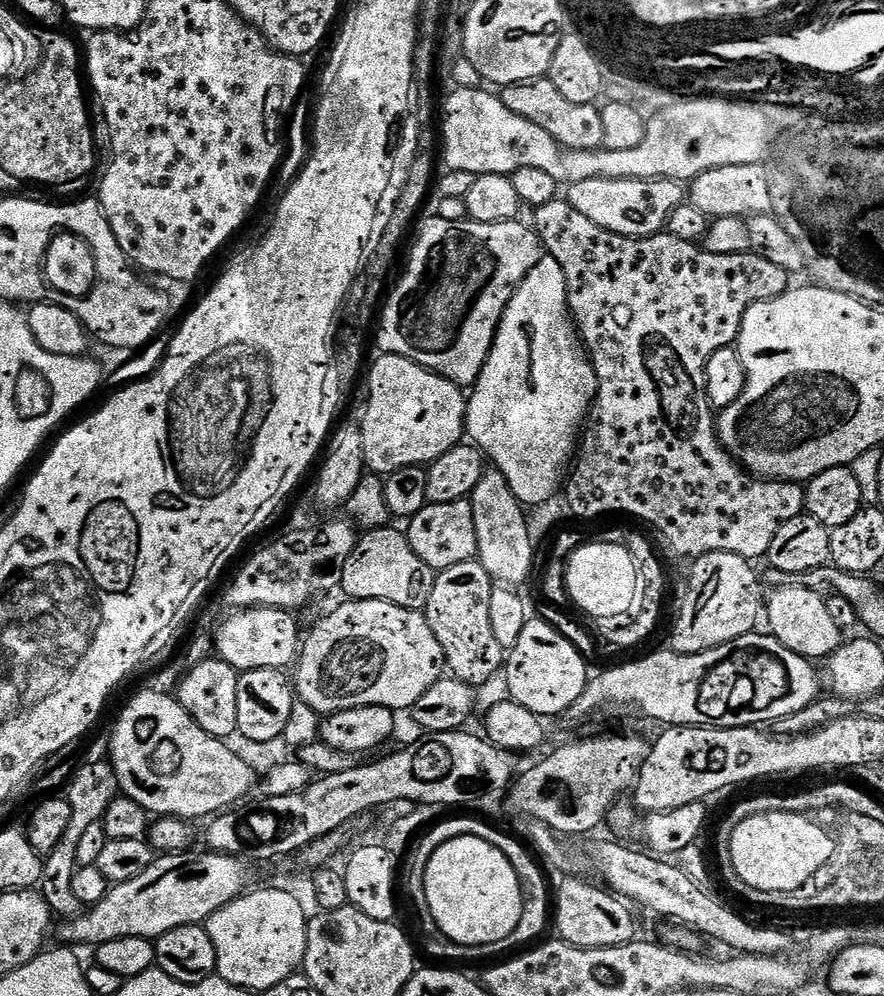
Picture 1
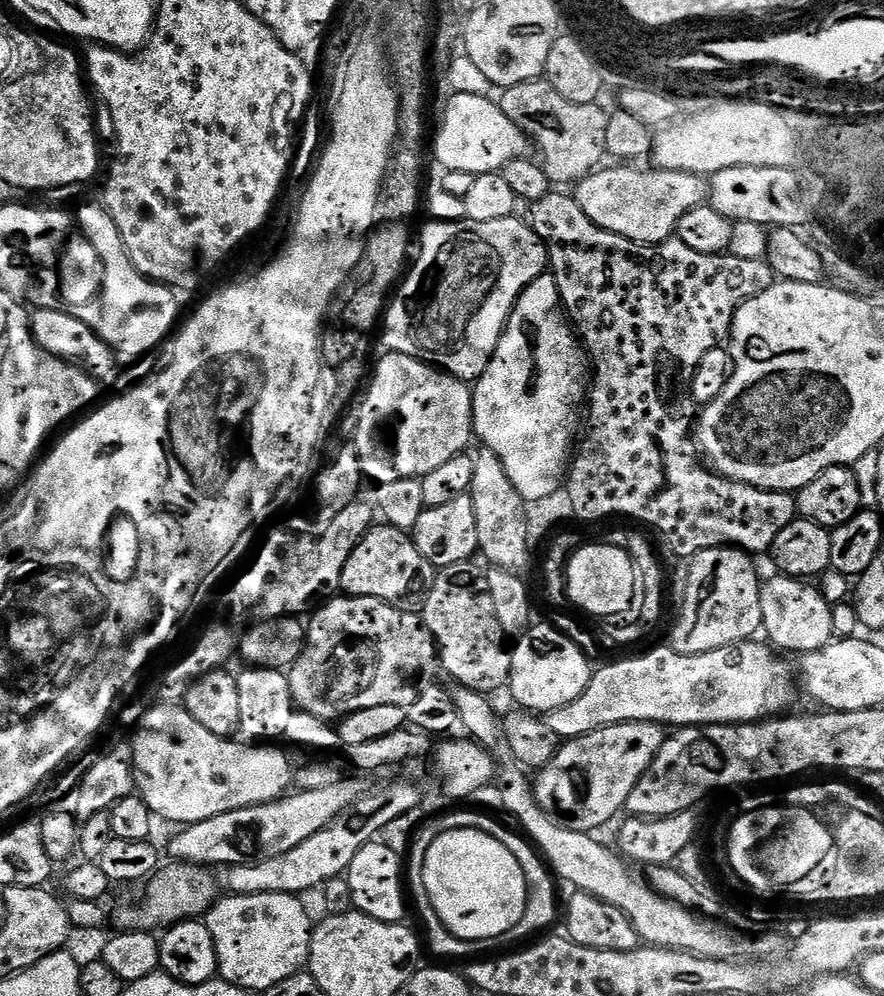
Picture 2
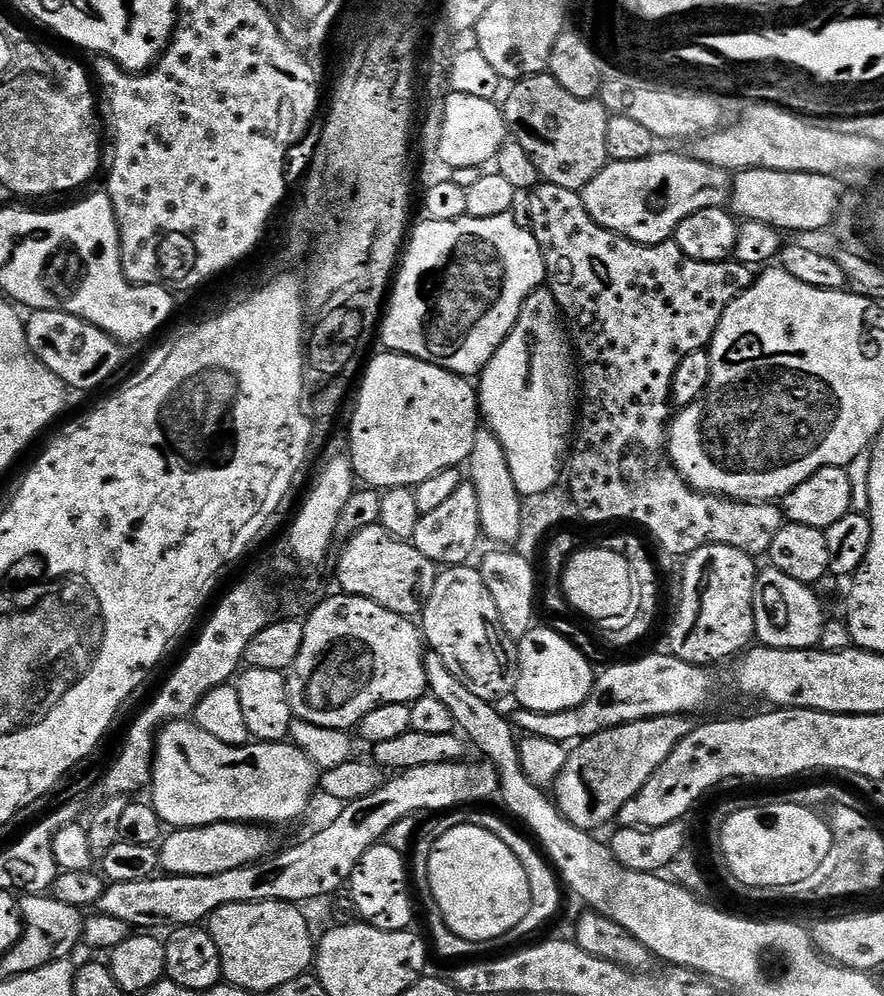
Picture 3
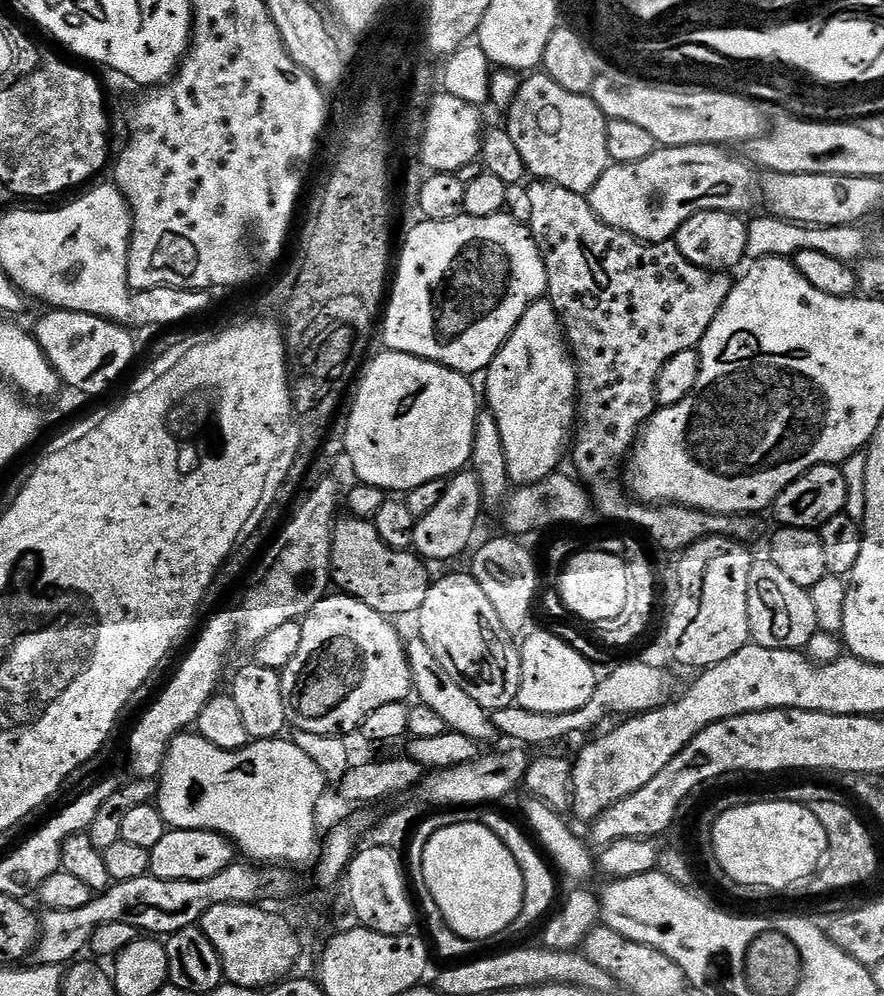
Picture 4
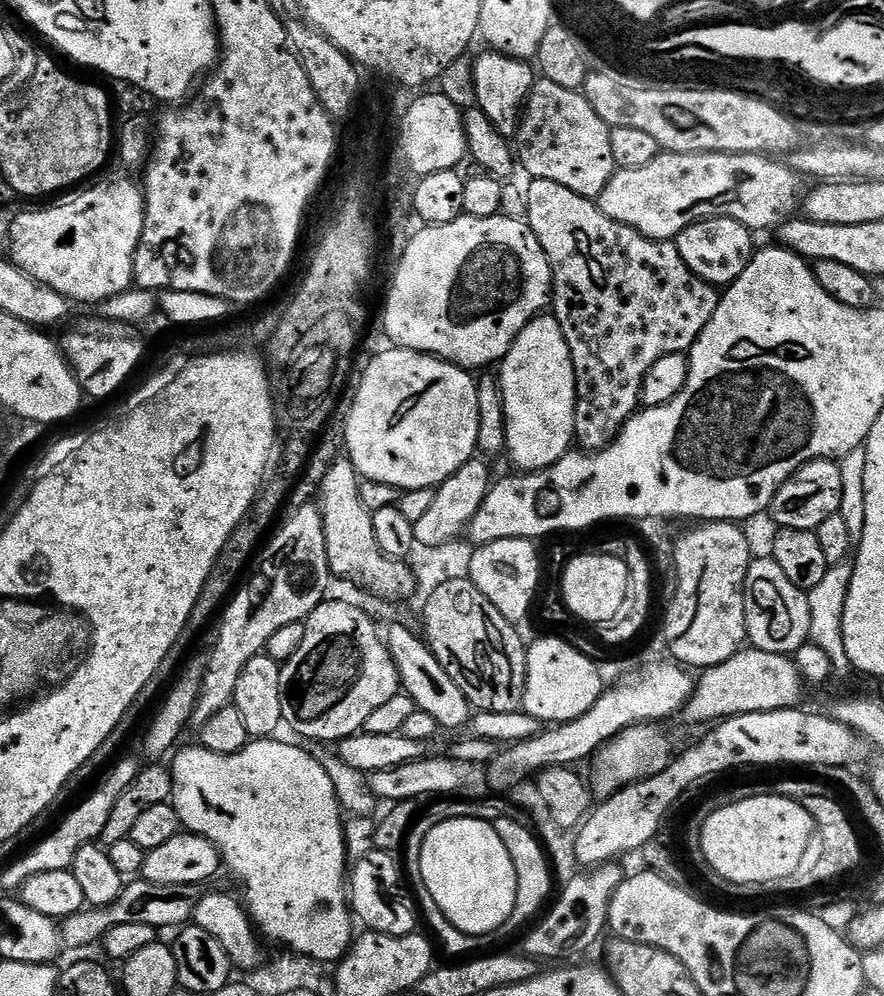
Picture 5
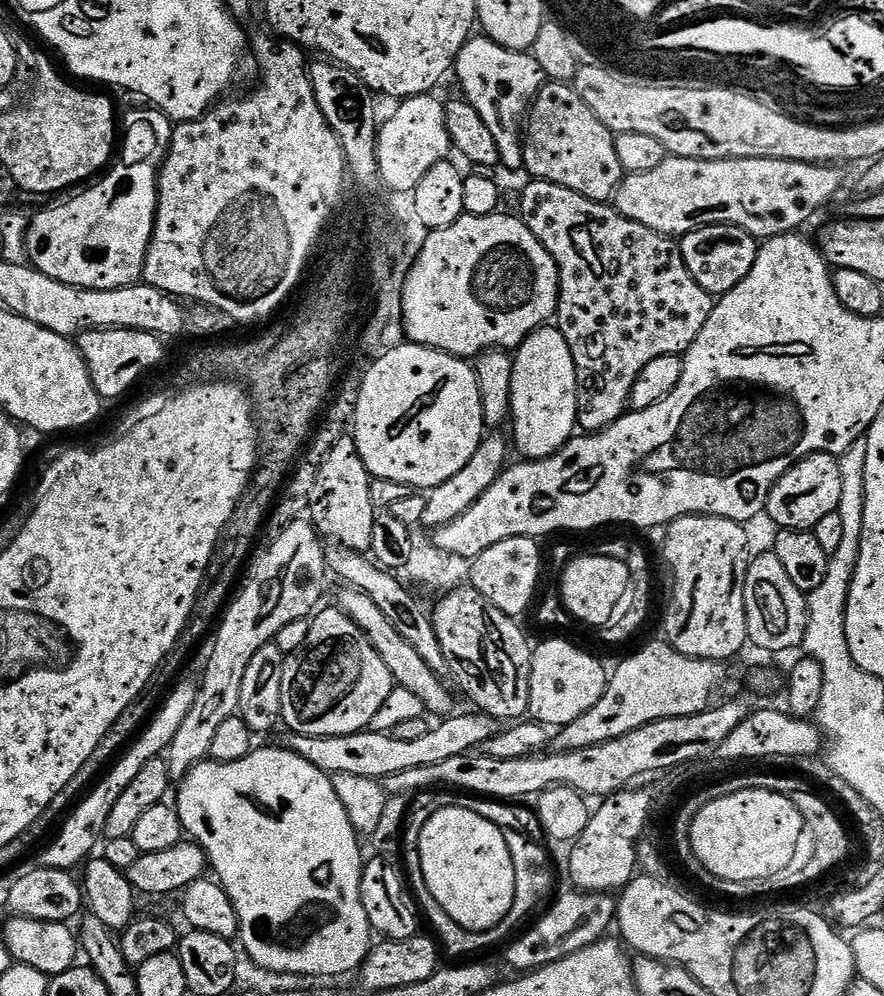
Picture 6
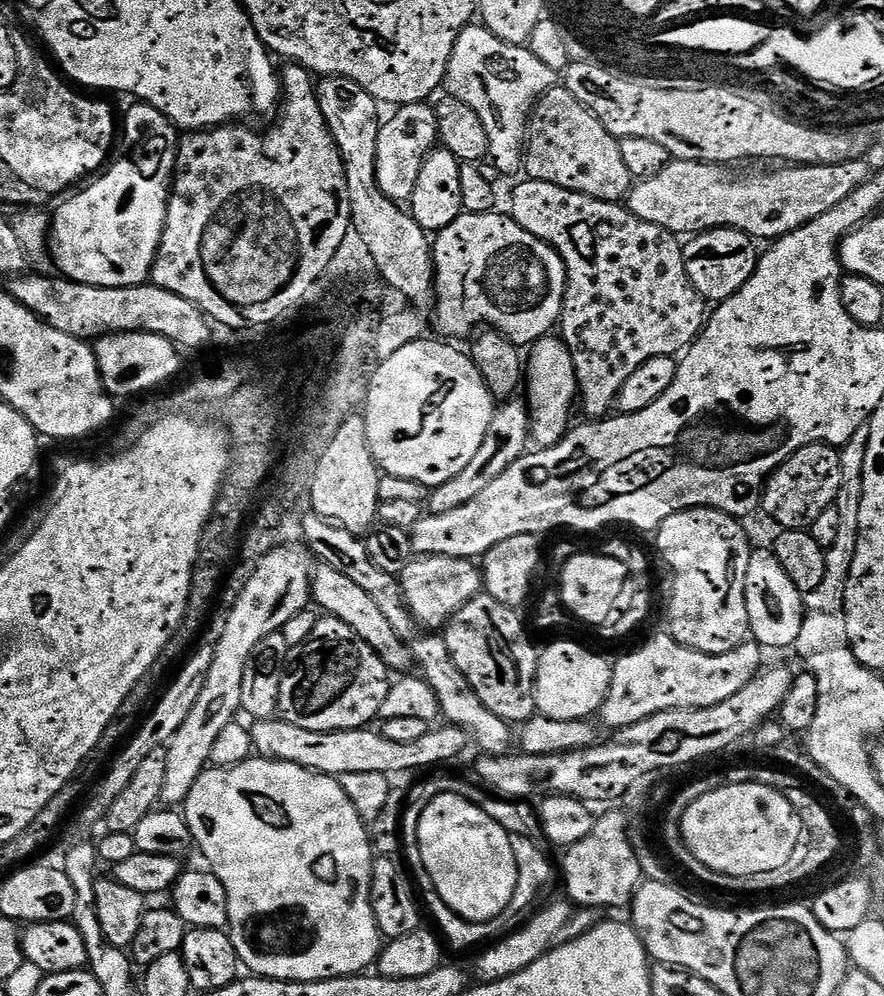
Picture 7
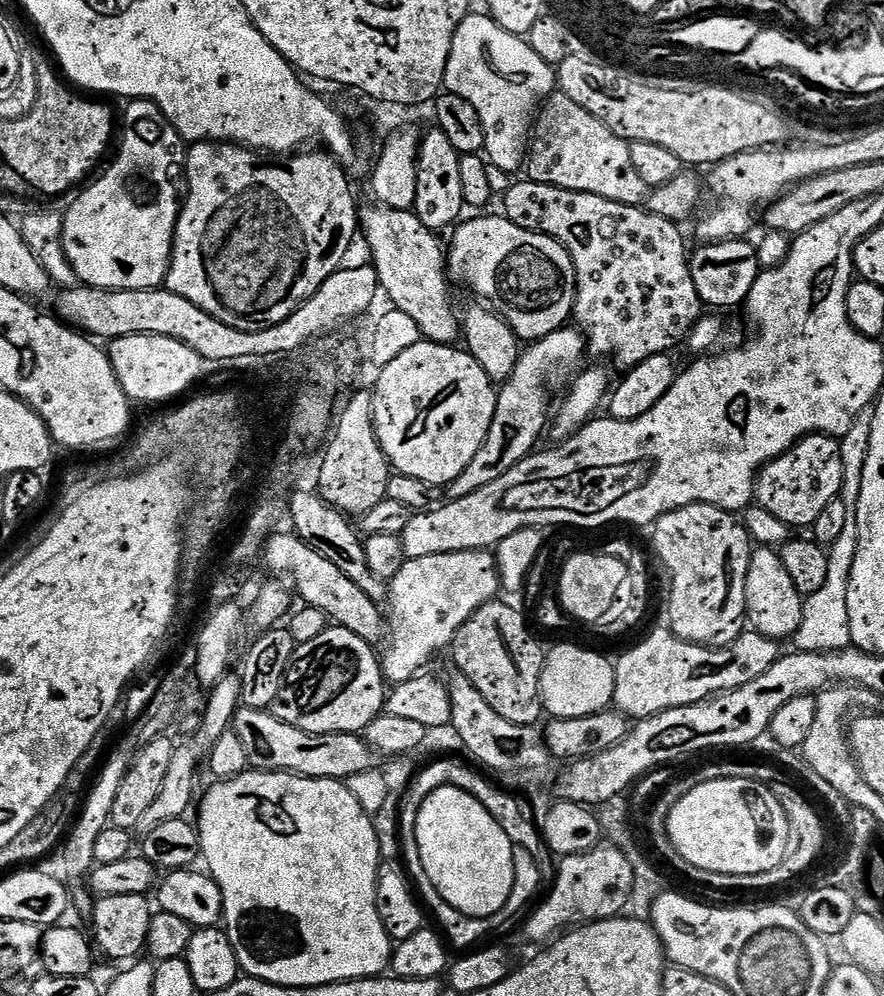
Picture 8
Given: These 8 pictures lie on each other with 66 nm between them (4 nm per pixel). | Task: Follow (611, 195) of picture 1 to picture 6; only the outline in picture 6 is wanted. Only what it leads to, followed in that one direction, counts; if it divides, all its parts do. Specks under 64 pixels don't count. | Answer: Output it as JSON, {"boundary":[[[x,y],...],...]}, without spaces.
{"boundary":[[[669,155],[662,166],[646,170],[646,174],[625,175],[616,187],[614,207],[626,218],[642,222],[650,230],[664,236],[682,238],[696,228],[711,224],[736,224],[751,236],[767,238],[796,232],[823,204],[828,204],[840,192],[844,176],[839,167],[830,164],[807,164],[793,160],[770,158],[738,158],[737,160],[699,160]]]}

